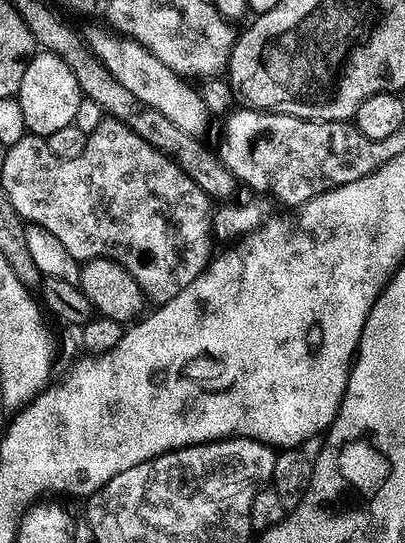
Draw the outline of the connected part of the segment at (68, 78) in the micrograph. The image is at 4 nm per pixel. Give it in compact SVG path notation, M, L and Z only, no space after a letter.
M38 50L24 70L16 98L20 102L20 111L24 114L27 133L45 138L74 122L76 110L84 97L68 63L54 53Z

